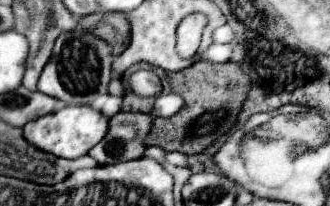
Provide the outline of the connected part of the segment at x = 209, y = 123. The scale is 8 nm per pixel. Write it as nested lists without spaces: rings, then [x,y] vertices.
[[[198,61],[182,71],[170,73],[160,67],[152,67],[150,63],[138,63],[130,69],[124,71],[122,75],[122,85],[126,87],[124,93],[124,107],[128,111],[152,111],[152,107],[146,107],[146,101],[140,97],[128,97],[128,79],[134,71],[140,69],[152,69],[158,77],[160,83],[164,85],[164,93],[178,93],[184,99],[184,107],[174,115],[174,117],[160,117],[154,121],[152,131],[148,133],[148,145],[160,145],[166,147],[168,151],[182,151],[188,155],[202,153],[206,147],[210,147],[222,133],[228,135],[228,131],[236,125],[238,113],[242,111],[242,103],[248,97],[250,89],[250,77],[242,73],[238,63],[210,63],[210,61]]]

